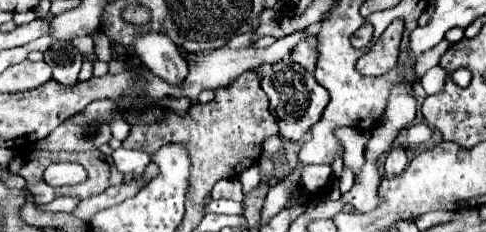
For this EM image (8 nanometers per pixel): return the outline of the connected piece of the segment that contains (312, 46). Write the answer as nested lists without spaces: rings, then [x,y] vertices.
[[[304,37],[298,45],[296,45],[296,49],[294,49],[294,53],[290,53],[290,61],[292,63],[298,63],[298,65],[302,65],[306,71],[314,71],[314,65],[316,65],[316,55],[314,55],[314,51],[316,51],[316,37]]]

